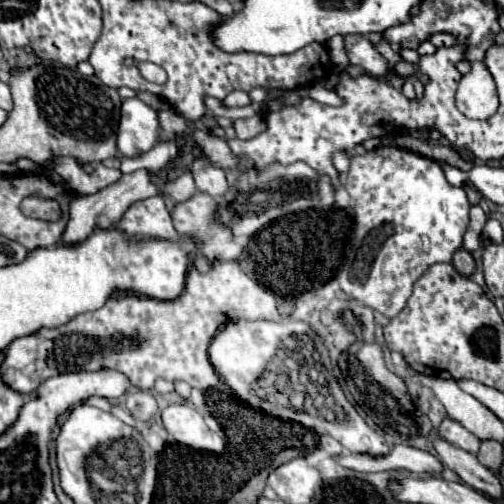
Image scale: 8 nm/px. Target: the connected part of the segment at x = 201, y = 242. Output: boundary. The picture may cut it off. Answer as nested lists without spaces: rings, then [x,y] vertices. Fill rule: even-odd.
[[[196,192],[186,202],[176,202],[174,208],[170,210],[170,216],[172,216],[174,228],[180,234],[184,234],[184,236],[194,238],[198,248],[200,248],[200,252],[204,252],[204,256],[210,262],[216,262],[216,260],[236,260],[242,254],[242,248],[240,248],[240,244],[234,242],[230,230],[214,220],[214,212],[216,212],[216,202],[208,194]]]

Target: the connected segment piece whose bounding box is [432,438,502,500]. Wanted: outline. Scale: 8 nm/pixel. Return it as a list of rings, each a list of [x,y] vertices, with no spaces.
[[[434,438],[432,444],[434,444],[436,456],[442,460],[442,464],[448,466],[450,470],[454,470],[468,486],[488,494],[490,498],[500,500],[500,496],[502,496],[500,480],[486,466],[482,466],[474,454],[460,450],[442,438]]]

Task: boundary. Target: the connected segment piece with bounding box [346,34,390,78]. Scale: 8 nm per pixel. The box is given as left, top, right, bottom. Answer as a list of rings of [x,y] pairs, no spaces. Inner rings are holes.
[[[356,34],[346,36],[346,52],[348,52],[350,64],[362,66],[366,74],[374,78],[384,78],[390,70],[386,58],[380,56],[378,50],[364,36],[356,36]]]

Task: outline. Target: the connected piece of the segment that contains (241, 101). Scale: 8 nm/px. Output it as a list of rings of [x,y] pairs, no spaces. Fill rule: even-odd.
[[[238,90],[238,92],[232,92],[232,94],[224,100],[224,104],[226,104],[228,108],[234,108],[234,106],[248,106],[248,104],[250,104],[250,98],[248,98],[246,92]]]

